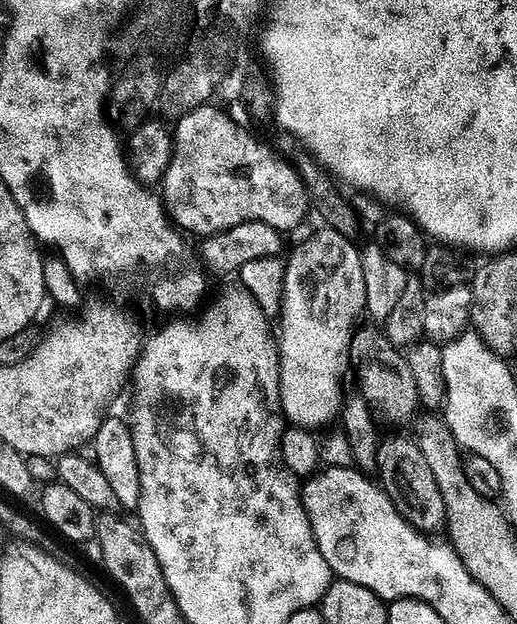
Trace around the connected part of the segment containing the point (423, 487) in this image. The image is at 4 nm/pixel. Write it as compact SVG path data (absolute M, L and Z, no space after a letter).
M389 438L380 441L377 448L377 478L384 492L393 500L393 508L401 512L408 524L426 536L435 536L446 524L444 501L437 483L433 480L432 469L429 468L414 439Z

